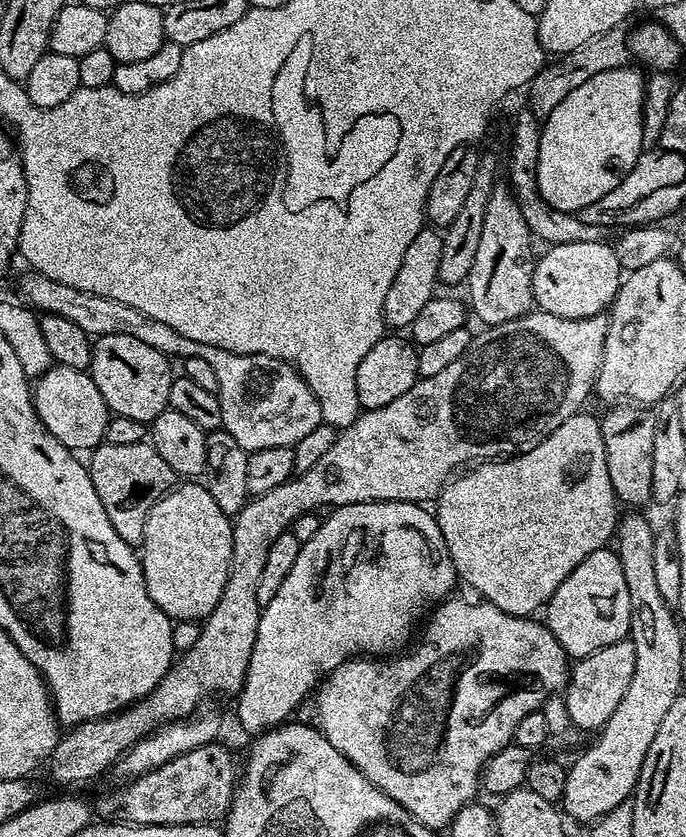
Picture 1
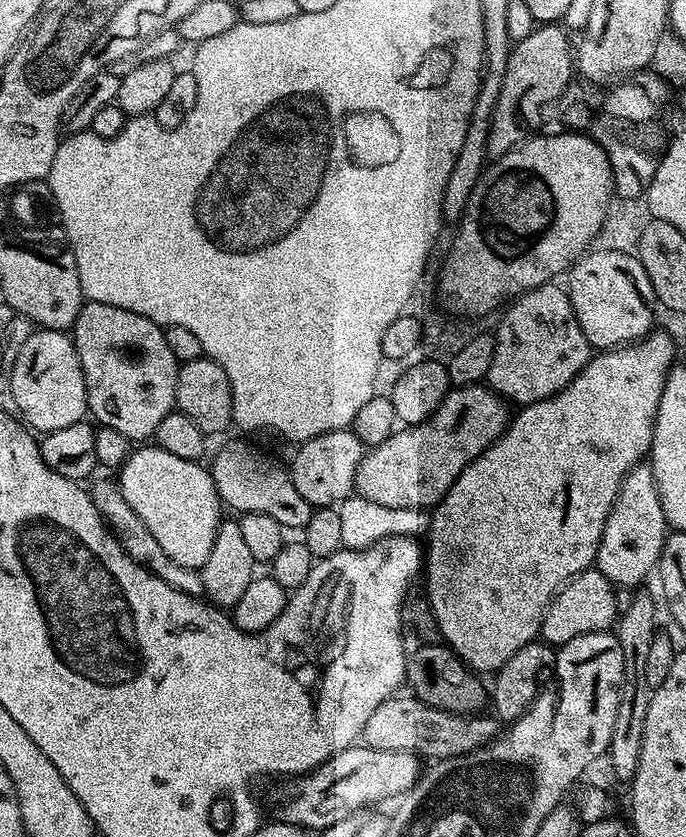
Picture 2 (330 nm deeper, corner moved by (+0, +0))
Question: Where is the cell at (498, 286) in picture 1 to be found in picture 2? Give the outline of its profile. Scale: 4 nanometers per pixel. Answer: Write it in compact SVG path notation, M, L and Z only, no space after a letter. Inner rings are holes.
M544 284L515 297L503 309L504 317L494 329L496 349L486 384L509 405L533 404L558 394L588 365L588 339L582 334L582 326L578 326L567 291L558 285Z

